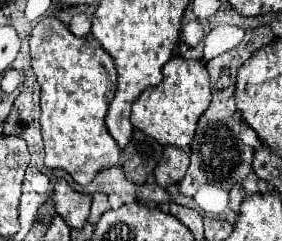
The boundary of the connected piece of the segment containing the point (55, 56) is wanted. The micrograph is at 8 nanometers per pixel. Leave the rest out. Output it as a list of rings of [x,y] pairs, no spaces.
[[[55,16],[41,20],[31,34],[31,66],[41,86],[41,132],[45,140],[45,166],[63,168],[77,184],[89,184],[101,170],[117,166],[121,150],[105,126],[107,106],[117,90],[117,72],[113,58],[93,38],[77,38]]]

